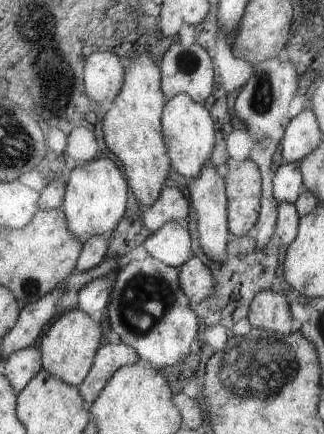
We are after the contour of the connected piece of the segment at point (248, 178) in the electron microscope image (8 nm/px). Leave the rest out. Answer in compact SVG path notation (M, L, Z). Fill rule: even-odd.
M251 160L225 162L225 190L227 190L227 220L229 232L235 238L249 236L259 222L261 202L265 192L265 182L261 176L261 168Z

